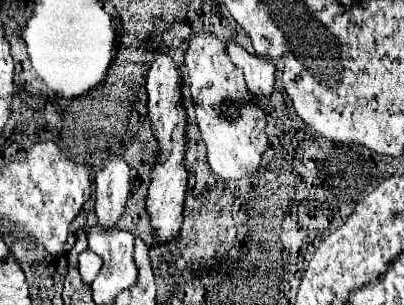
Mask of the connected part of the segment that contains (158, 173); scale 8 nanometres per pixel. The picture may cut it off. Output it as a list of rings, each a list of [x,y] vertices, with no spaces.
[[[164,50],[156,52],[156,60],[148,70],[146,90],[148,90],[148,110],[150,110],[152,130],[160,144],[160,156],[152,170],[152,184],[148,188],[146,210],[150,214],[150,222],[154,228],[152,234],[156,236],[156,240],[164,242],[168,238],[174,238],[182,226],[182,202],[184,202],[186,178],[188,178],[188,172],[182,164],[184,150],[186,150],[184,146],[186,112],[182,108],[182,98],[180,98],[180,70],[168,52]]]

